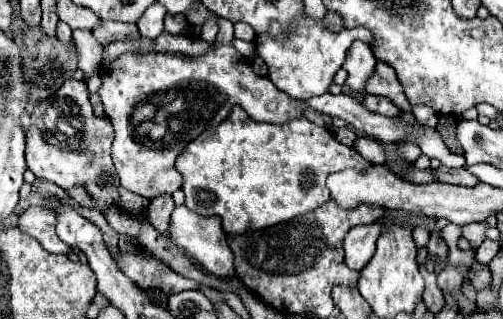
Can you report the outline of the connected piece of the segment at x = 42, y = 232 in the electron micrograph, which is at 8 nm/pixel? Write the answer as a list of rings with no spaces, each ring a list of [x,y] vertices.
[[[30,206],[18,218],[18,228],[36,238],[44,250],[52,254],[68,254],[68,244],[64,244],[56,234],[56,212],[50,208]]]

